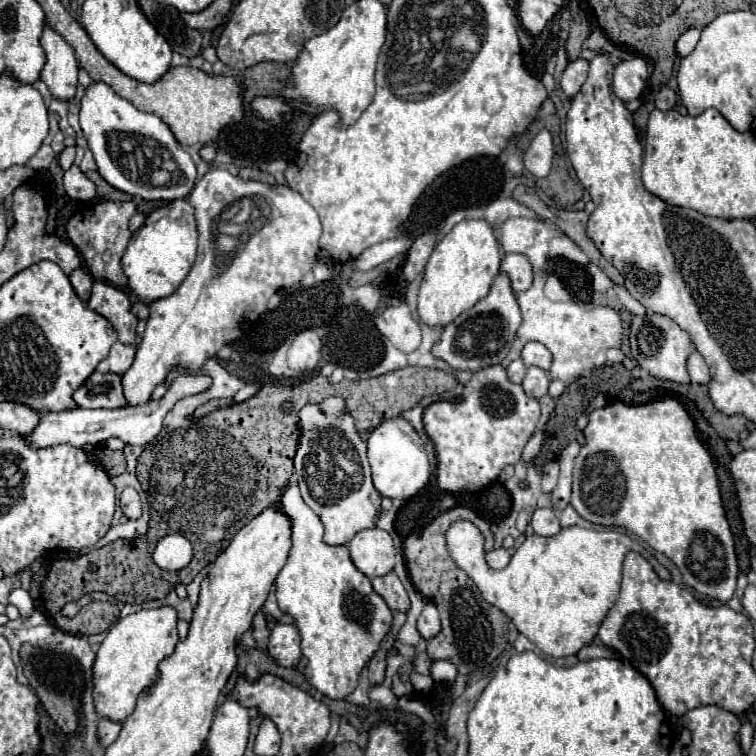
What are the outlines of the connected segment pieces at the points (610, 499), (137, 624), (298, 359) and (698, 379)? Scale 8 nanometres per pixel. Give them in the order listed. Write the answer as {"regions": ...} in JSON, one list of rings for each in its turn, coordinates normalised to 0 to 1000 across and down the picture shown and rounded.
{"regions":[[[[889,525],[854,536],[810,533],[780,546],[772,581],[775,586],[759,615],[754,660],[762,679],[780,692],[836,702],[865,729],[878,731],[899,753],[910,776],[960,798],[974,782],[976,763],[971,713],[963,697],[942,603],[923,578],[910,544]]],[[[228,803],[190,806],[159,819],[135,848],[122,880],[122,922],[127,943],[161,956],[180,938],[183,922],[209,898],[209,880],[235,851],[233,808]]],[[[405,435],[389,446],[381,462],[381,485],[389,491],[415,491],[423,480],[423,467],[423,446],[413,435]]],[[[915,464],[910,472],[910,493],[915,507],[926,507],[934,509],[939,504],[939,493],[937,493],[937,483],[929,475],[929,470],[923,464]]]]}

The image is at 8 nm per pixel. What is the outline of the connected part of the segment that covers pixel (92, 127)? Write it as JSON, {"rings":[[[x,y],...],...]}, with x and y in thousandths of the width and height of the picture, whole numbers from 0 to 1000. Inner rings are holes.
{"rings":[[[122,110],[114,118],[106,142],[106,168],[124,202],[132,231],[148,247],[193,266],[243,263],[257,250],[259,218],[230,184],[222,165],[201,149],[183,147],[140,110]]]}

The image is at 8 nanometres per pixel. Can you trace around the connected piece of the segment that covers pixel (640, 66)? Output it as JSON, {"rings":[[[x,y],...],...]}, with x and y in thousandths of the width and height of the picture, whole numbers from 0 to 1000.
{"rings":[[[839,75],[833,81],[823,81],[812,91],[810,118],[817,131],[836,134],[844,131],[857,107],[857,89],[849,75]]]}

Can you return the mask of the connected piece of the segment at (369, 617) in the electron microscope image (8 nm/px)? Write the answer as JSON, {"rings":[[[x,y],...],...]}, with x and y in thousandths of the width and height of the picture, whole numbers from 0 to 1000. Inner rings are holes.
{"rings":[[[392,642],[381,644],[370,663],[373,676],[386,687],[386,726],[362,769],[365,795],[370,808],[389,819],[399,840],[399,866],[407,874],[405,901],[437,925],[455,925],[471,911],[476,888],[513,840],[519,808],[495,782],[489,766],[468,750],[460,724],[437,724],[426,716],[426,689],[399,663]]]}

